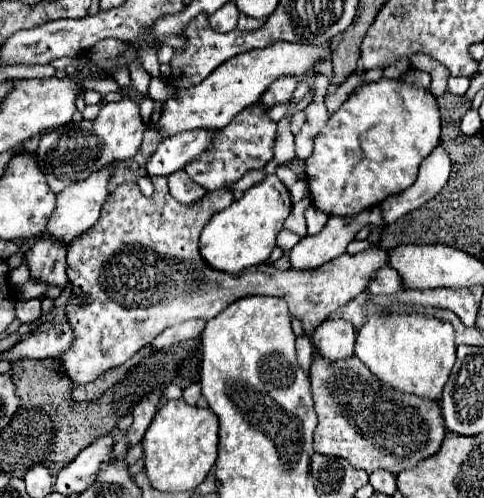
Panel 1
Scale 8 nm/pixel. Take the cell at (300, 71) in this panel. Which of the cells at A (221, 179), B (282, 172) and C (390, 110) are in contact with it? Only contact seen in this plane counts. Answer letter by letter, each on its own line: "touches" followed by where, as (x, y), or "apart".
A: touches (238, 114)
B: apart
C: apart

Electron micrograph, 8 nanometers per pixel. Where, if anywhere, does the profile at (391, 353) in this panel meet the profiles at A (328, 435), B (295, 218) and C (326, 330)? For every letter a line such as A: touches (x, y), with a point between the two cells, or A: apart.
A: touches (392, 387)
B: apart
C: touches (354, 343)

